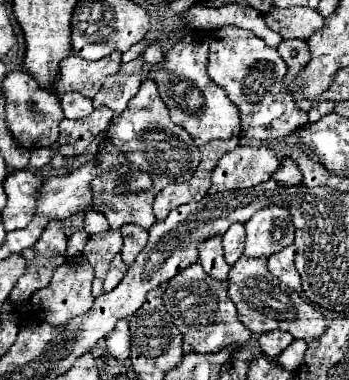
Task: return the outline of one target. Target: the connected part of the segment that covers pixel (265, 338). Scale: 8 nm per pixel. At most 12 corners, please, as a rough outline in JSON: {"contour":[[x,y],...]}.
{"contour":[[281,330],[259,338],[261,350],[271,358],[279,356],[293,336]]}

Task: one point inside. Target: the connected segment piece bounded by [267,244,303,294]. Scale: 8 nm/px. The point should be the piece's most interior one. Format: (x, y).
(282, 265)

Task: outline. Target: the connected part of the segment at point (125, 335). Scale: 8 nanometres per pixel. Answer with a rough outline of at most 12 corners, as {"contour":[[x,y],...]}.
{"contour":[[119,320],[105,338],[117,360],[129,358],[129,324]]}

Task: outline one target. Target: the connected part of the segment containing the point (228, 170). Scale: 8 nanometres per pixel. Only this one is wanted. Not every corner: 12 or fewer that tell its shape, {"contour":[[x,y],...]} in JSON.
{"contour":[[237,146],[223,154],[209,192],[269,180],[279,160],[269,148]]}

